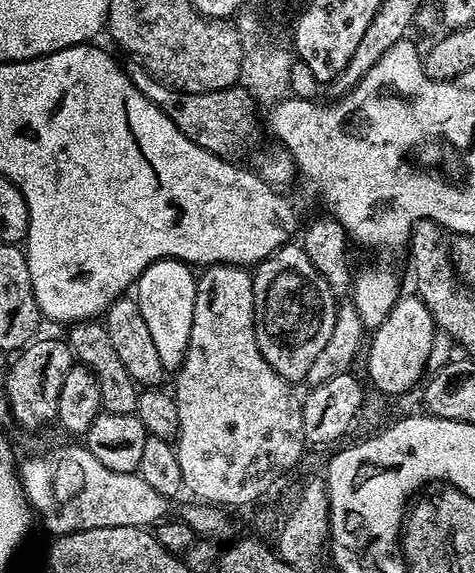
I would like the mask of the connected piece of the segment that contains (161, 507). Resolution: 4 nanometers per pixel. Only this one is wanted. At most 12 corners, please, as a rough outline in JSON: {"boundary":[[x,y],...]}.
{"boundary":[[89,448],[20,464],[32,514],[60,537],[152,528],[170,500]]}

